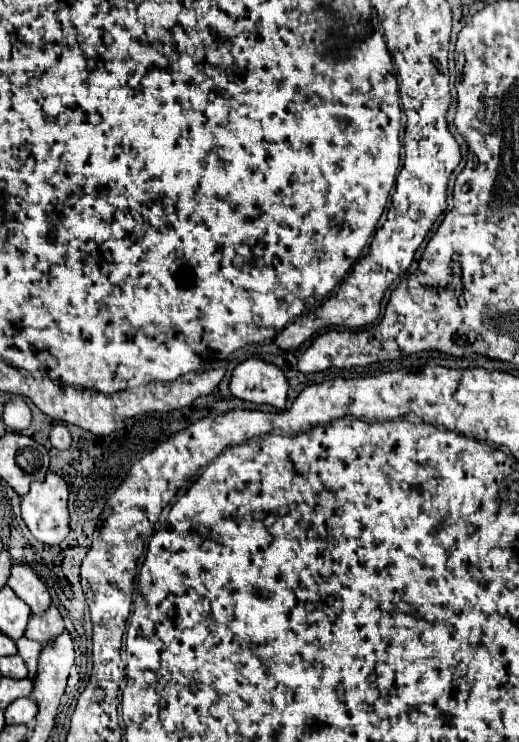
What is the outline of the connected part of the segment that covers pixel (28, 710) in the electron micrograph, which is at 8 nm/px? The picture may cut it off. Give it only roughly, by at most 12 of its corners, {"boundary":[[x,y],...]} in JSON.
{"boundary":[[18,699],[6,707],[6,723],[20,725],[38,713],[34,699]]}

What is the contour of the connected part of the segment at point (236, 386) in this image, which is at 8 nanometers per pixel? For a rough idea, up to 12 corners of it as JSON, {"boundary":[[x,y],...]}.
{"boundary":[[250,357],[230,391],[284,409],[288,381],[274,363]]}

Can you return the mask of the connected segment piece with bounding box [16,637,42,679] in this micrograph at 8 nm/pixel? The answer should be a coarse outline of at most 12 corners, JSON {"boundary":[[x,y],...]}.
{"boundary":[[18,639],[18,655],[26,661],[30,679],[36,677],[42,643]]}

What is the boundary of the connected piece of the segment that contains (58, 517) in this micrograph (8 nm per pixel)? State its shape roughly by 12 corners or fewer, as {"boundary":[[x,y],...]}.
{"boundary":[[56,473],[22,497],[30,533],[60,545],[70,531],[68,485]]}

